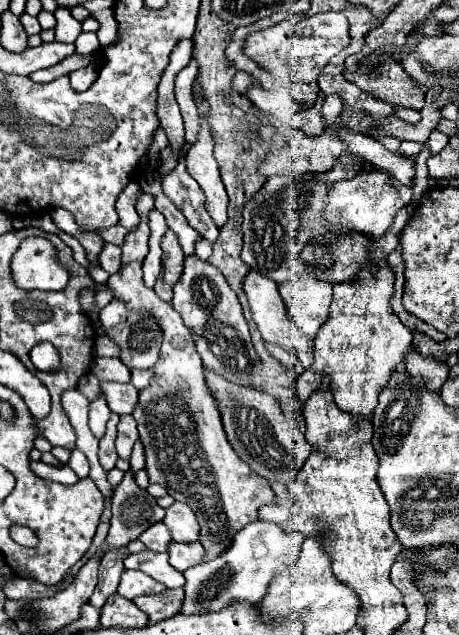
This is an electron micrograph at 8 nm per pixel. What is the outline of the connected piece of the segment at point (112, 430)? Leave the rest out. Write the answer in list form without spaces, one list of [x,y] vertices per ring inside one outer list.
[[[111,414],[109,422],[107,422],[107,432],[99,442],[99,462],[106,471],[112,470],[116,465],[117,458],[119,458],[115,447],[118,422],[119,416]]]

